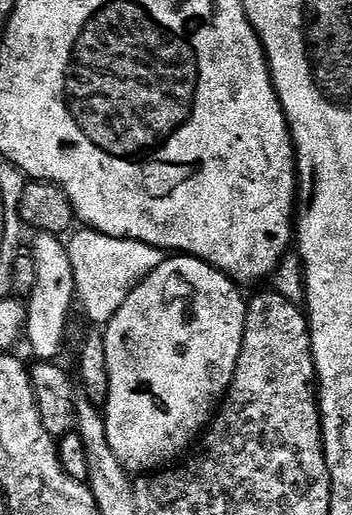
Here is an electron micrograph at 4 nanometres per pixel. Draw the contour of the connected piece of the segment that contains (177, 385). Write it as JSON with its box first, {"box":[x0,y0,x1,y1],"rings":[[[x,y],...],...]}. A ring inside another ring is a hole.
{"box":[102,253,248,473],"rings":[[[175,253],[164,258],[159,268],[132,289],[129,297],[121,305],[121,309],[117,309],[117,313],[105,324],[103,344],[105,345],[105,361],[109,369],[109,393],[102,417],[105,421],[105,433],[109,437],[109,449],[113,449],[113,457],[117,457],[121,461],[124,471],[150,473],[166,468],[169,461],[178,460],[200,438],[201,432],[210,424],[213,412],[220,406],[221,400],[226,396],[227,388],[231,386],[241,353],[248,300],[245,295],[243,299],[243,295],[239,291],[242,291],[240,284],[215,267],[210,267],[204,259],[194,259],[191,255]]]}

